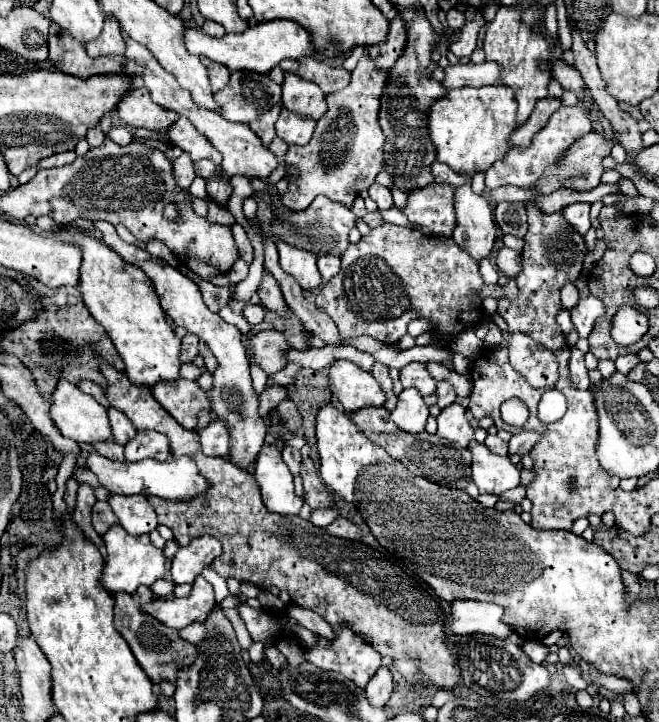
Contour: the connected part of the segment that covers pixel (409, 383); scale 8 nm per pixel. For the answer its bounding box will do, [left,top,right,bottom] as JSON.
[399,362,437,396]

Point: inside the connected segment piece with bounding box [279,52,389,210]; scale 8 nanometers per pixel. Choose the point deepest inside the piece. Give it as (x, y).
(345, 154)

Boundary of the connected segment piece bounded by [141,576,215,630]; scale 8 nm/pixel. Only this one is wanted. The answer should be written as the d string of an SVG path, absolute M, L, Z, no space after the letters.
M197 576L193 582L193 590L185 598L169 598L169 600L151 600L141 606L141 610L169 628L181 630L193 622L203 622L205 616L215 606L213 586L203 578Z

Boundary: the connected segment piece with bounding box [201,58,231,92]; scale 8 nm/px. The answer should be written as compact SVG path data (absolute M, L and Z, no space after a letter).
M201 60L203 64L205 64L205 68L207 68L207 72L209 72L209 82L211 82L211 90L213 92L217 92L217 90L221 90L227 82L229 82L229 76L231 76L231 72L223 66L223 64L213 64L211 60Z

